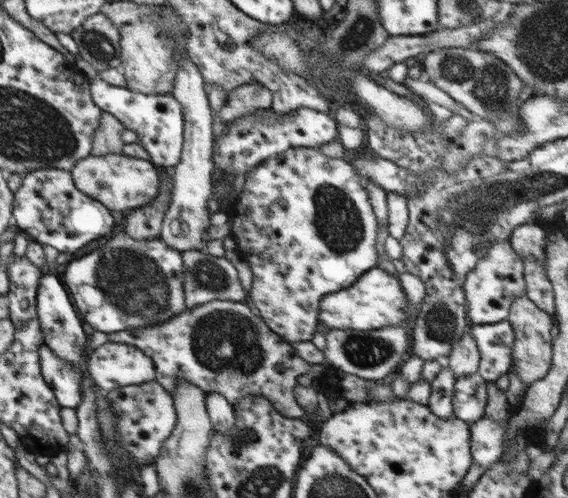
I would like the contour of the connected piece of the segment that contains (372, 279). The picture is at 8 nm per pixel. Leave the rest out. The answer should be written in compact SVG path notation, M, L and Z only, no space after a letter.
M376 266L362 273L354 284L324 296L319 303L318 319L323 330L354 328L358 331L373 331L386 325L398 324L415 311L414 307L408 305L399 276L392 276Z

